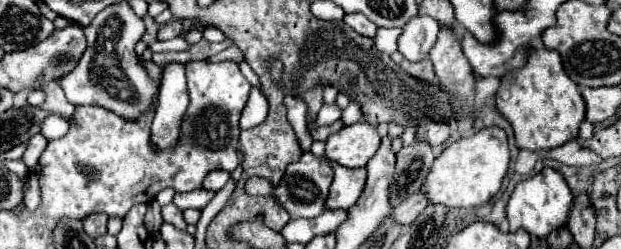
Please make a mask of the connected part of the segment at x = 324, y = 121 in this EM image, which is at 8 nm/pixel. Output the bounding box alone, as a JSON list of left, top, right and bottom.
[307,105,341,133]

